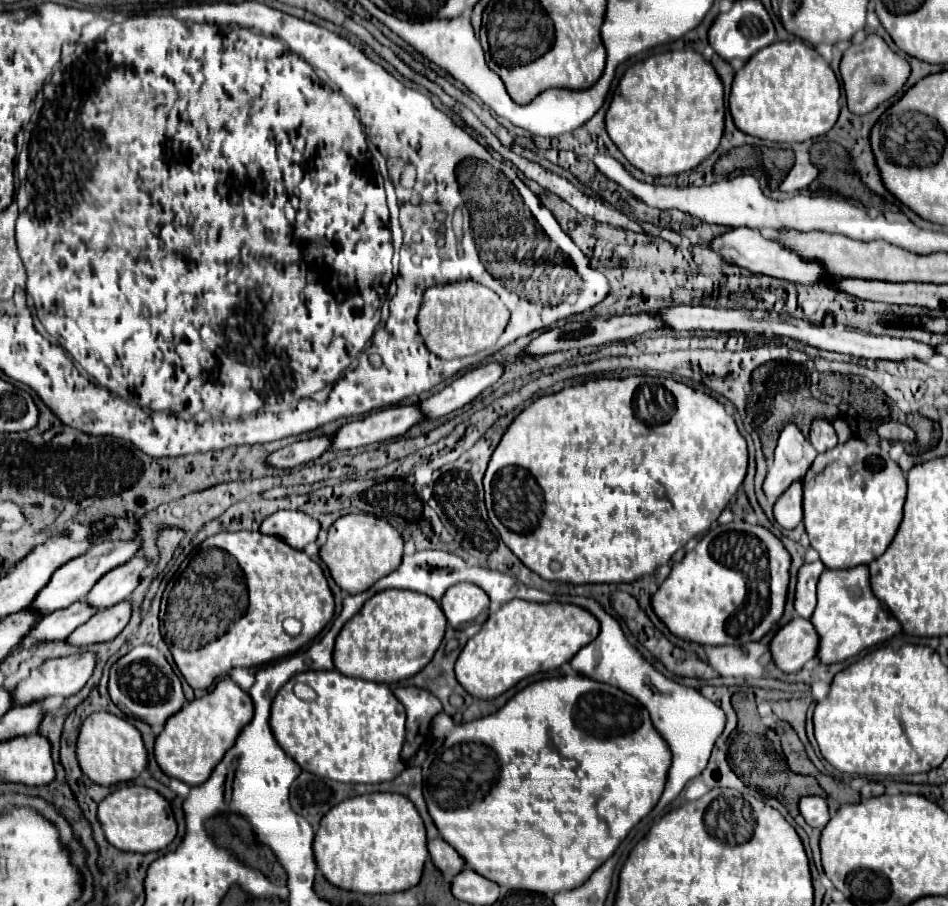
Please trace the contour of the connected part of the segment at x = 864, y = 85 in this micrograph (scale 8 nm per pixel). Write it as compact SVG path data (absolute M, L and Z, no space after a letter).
M870 34L862 44L852 44L844 52L840 62L842 86L846 92L850 112L858 116L874 112L880 104L884 104L902 90L902 86L910 78L910 72L910 64L900 54L896 54L878 34Z

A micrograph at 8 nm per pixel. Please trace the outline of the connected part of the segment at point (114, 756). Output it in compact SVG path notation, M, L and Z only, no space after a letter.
M94 712L84 720L76 754L84 774L100 786L114 786L116 782L134 780L148 768L148 750L144 746L140 730L128 720L118 718L110 712Z

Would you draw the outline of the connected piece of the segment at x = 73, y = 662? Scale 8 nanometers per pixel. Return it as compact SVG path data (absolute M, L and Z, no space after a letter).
M78 652L78 654L66 656L66 658L46 660L42 666L34 668L26 680L22 680L16 686L16 690L12 692L14 704L30 704L30 702L36 702L36 700L44 700L48 696L68 698L68 696L72 696L72 694L76 694L84 688L84 684L92 676L94 668L96 668L96 654L94 652Z

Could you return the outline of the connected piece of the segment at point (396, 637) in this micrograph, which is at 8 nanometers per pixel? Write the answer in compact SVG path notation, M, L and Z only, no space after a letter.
M382 590L340 630L334 646L334 662L338 658L338 670L346 676L396 684L418 674L432 660L446 626L444 612L434 598L412 590Z

